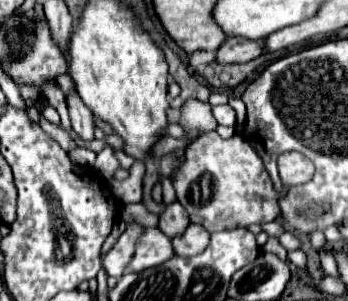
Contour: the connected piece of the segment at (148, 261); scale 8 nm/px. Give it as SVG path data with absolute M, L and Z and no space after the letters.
M143 227L143 235L137 239L135 247L137 249L133 253L133 259L125 267L127 273L149 269L175 255L171 249L171 239L155 227Z

